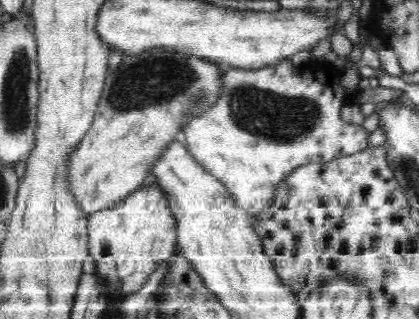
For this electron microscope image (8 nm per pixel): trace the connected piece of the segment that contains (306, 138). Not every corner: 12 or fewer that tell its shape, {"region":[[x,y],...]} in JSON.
{"region":[[230,67],[182,110],[194,158],[256,214],[296,166],[367,147],[339,70]]}

